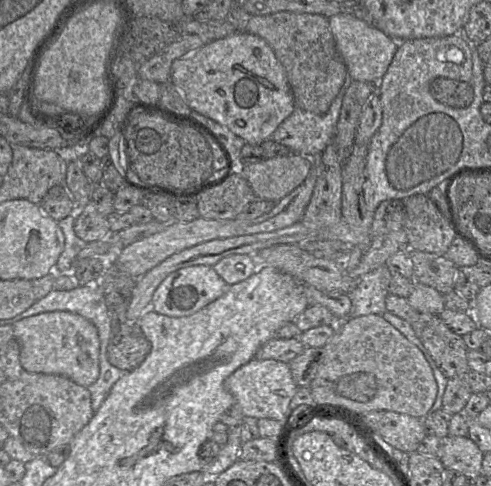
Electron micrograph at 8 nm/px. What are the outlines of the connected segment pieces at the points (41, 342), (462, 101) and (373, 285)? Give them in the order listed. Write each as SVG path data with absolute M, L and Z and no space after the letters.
M50 311L24 318L12 326L20 347L20 364L27 372L65 376L86 388L98 379L98 330L83 316L68 311Z
M437 77L429 84L429 92L439 103L451 108L466 108L474 98L469 82Z
M375 269L358 279L357 286L348 294L351 300L350 317L368 314L382 315L386 312L388 291L380 277L380 269Z

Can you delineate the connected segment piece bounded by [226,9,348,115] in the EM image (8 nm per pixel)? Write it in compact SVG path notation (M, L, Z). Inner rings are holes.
M231 9L226 19L229 19L237 32L257 35L269 44L285 69L296 108L317 115L323 115L329 110L348 73L336 49L326 17L287 11L258 16L250 15L244 9Z

